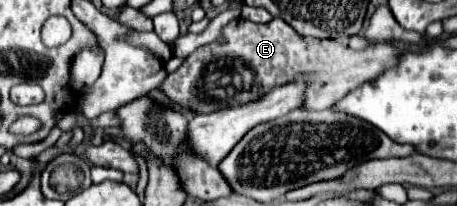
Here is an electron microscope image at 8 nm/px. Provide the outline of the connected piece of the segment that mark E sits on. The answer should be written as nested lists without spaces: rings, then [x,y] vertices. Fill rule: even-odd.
[[[238,17],[238,19],[232,19],[224,27],[222,33],[226,37],[224,45],[210,43],[210,45],[204,45],[204,47],[196,49],[192,55],[186,57],[186,61],[174,73],[170,73],[164,79],[164,83],[160,87],[174,103],[180,103],[182,107],[192,109],[196,113],[210,113],[210,111],[232,107],[232,105],[238,105],[238,103],[254,101],[254,99],[258,99],[258,95],[264,95],[272,87],[288,83],[290,79],[294,79],[294,75],[308,73],[308,87],[306,87],[304,105],[312,111],[322,111],[322,109],[328,109],[328,107],[336,105],[344,95],[348,95],[350,91],[368,83],[370,79],[376,79],[384,71],[394,69],[398,65],[398,59],[402,57],[402,53],[408,53],[408,51],[402,51],[394,45],[378,45],[378,47],[368,47],[364,51],[352,51],[348,45],[336,43],[332,39],[300,37],[282,19],[272,19],[270,23],[258,25],[258,23],[252,23],[252,21],[246,21],[246,19]]]

